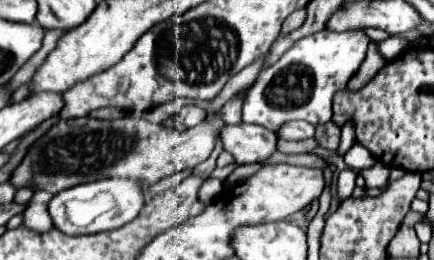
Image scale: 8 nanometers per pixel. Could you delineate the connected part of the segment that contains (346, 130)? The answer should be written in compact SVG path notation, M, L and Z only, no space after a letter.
M347 120L343 126L341 126L341 144L337 148L339 154L345 154L355 142L355 122L353 120Z

